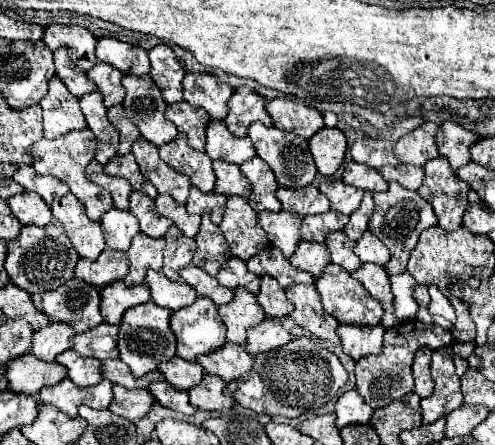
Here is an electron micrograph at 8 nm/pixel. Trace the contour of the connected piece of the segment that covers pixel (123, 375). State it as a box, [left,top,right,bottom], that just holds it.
[103,358,161,390]

